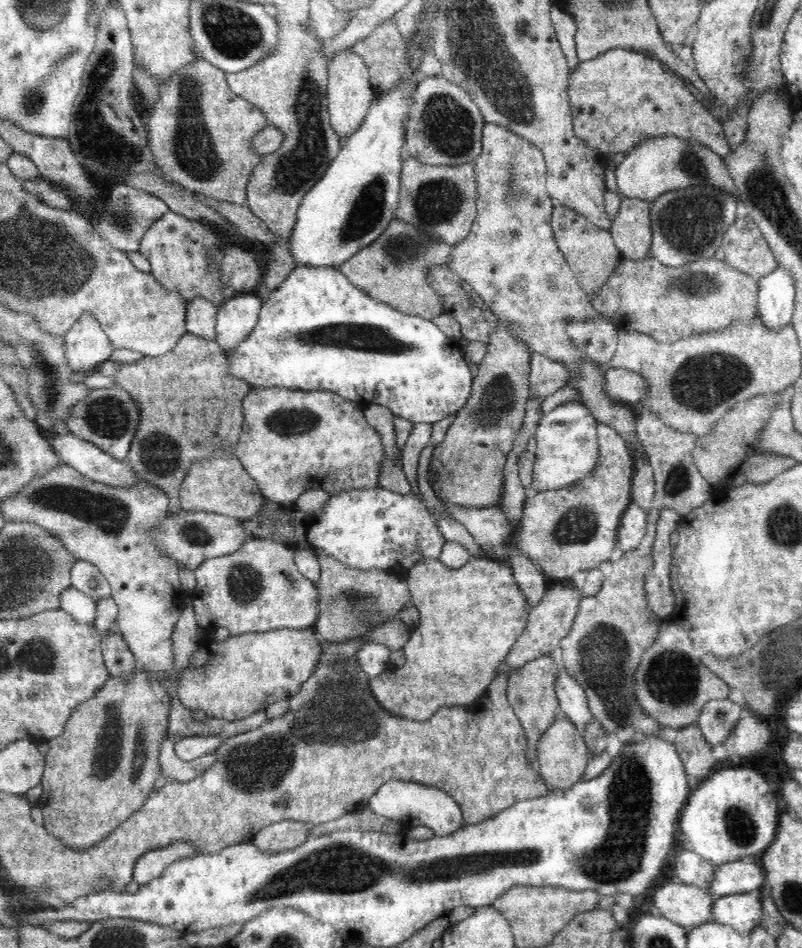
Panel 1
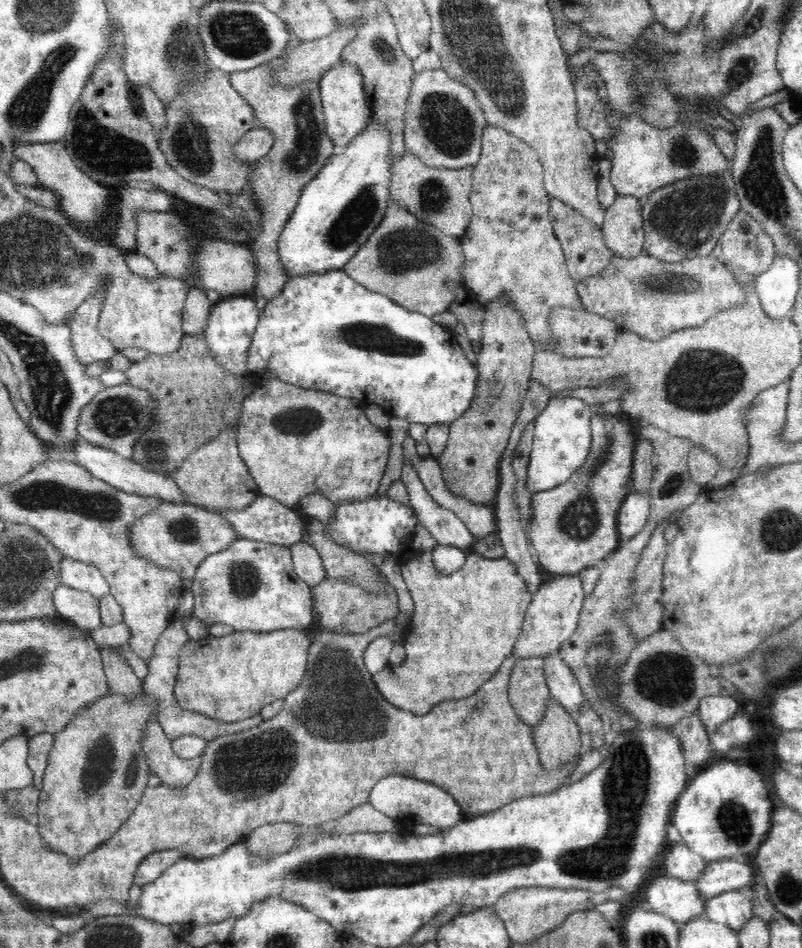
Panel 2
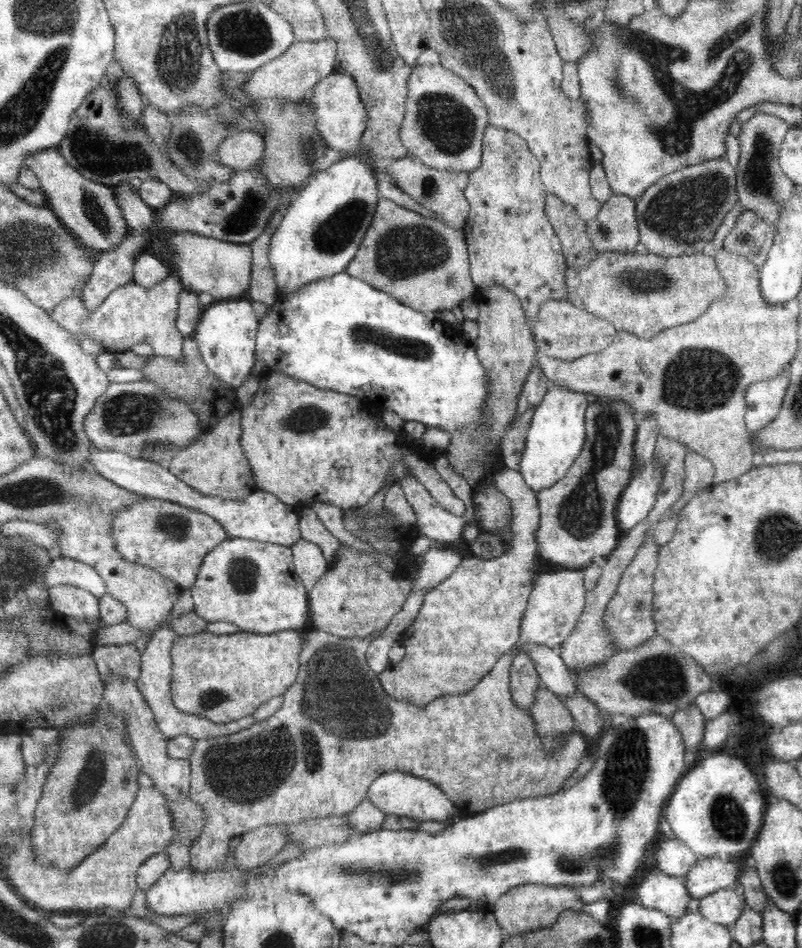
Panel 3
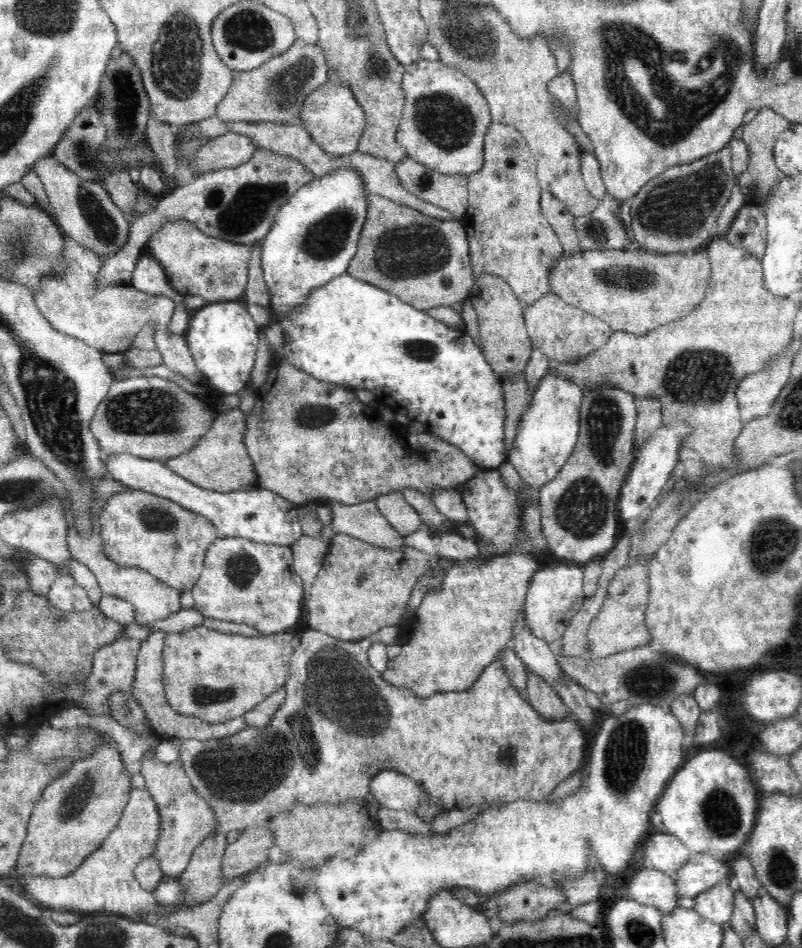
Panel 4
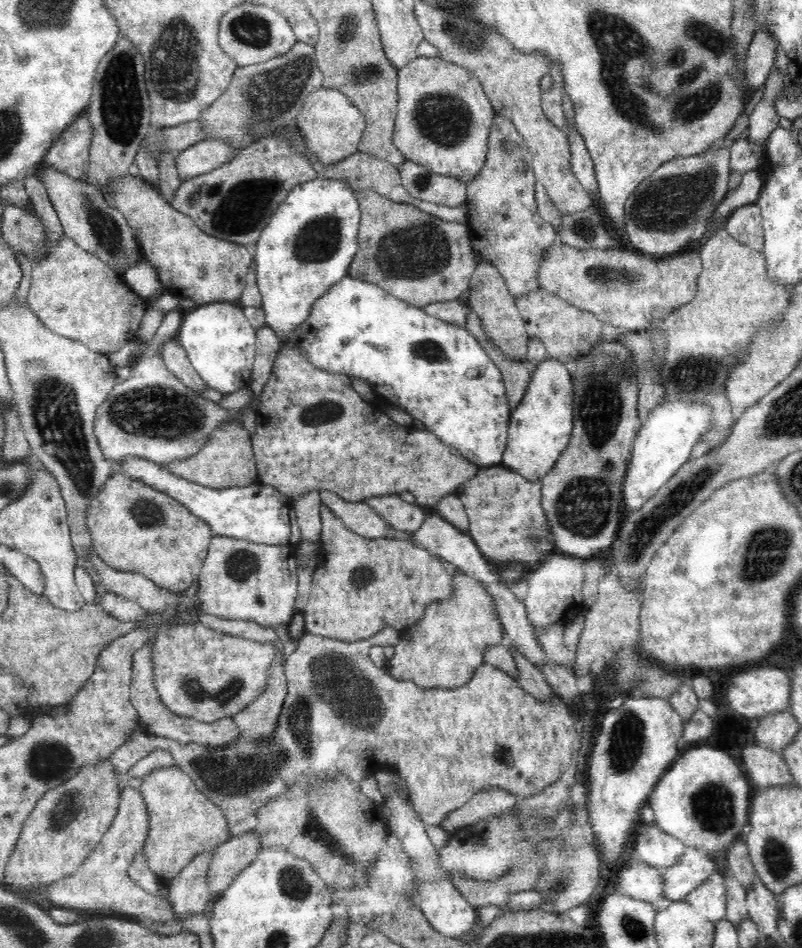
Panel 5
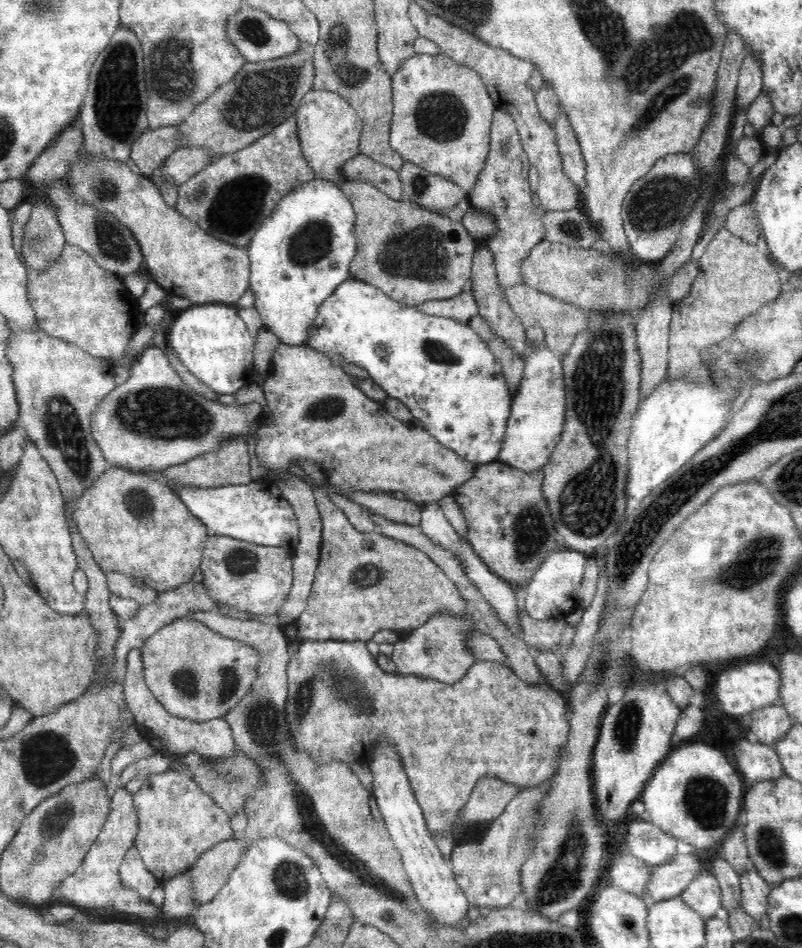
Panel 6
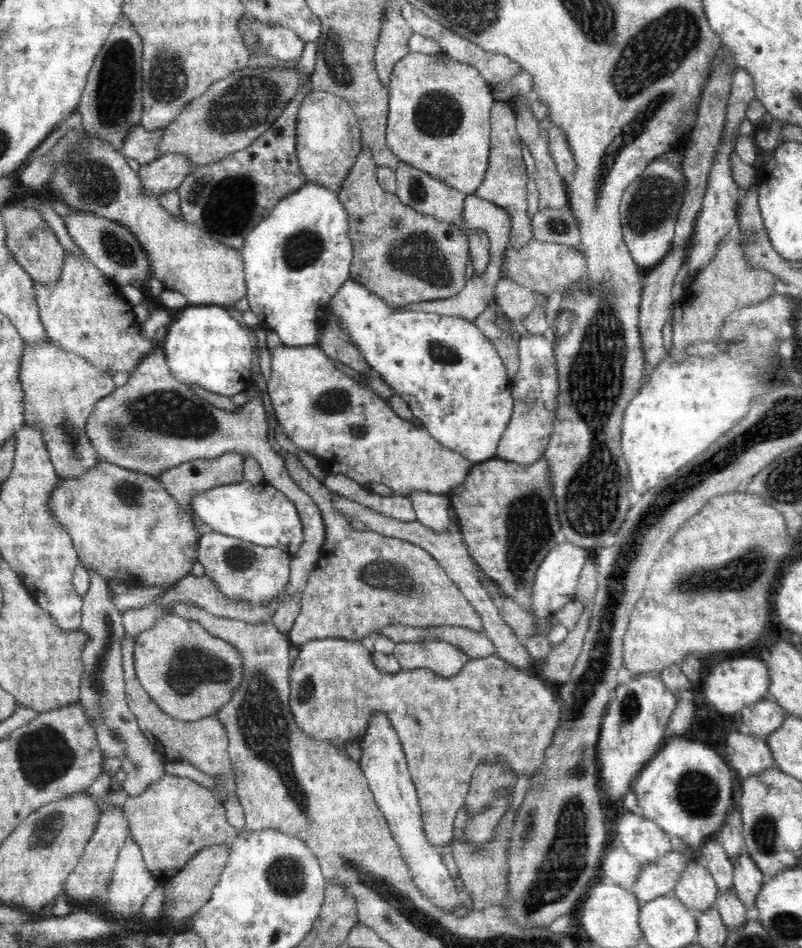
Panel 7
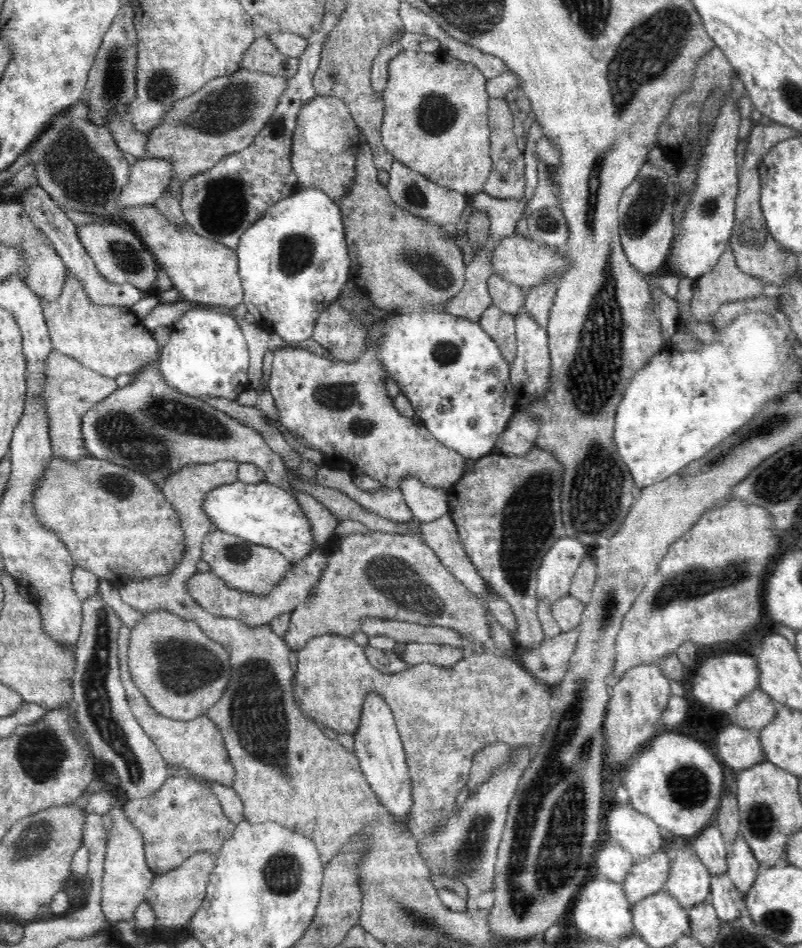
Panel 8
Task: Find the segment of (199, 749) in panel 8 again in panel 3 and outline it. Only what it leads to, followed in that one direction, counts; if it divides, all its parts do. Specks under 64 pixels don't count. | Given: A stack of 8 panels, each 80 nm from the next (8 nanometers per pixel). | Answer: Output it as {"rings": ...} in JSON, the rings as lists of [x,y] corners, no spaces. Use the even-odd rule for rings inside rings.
{"rings":[[[164,622],[154,632],[152,638],[150,638],[150,642],[146,644],[146,650],[141,654],[140,678],[136,680],[136,687],[138,687],[138,690],[140,690],[148,705],[150,705],[150,710],[154,713],[154,720],[158,723],[162,734],[168,739],[186,735],[197,740],[208,740],[214,737],[231,735],[250,728],[256,721],[252,715],[224,724],[216,723],[208,718],[199,717],[196,714],[185,713],[176,708],[174,701],[172,701],[172,693],[170,693],[170,676],[172,676],[172,646],[174,646],[174,642],[176,642],[178,636],[178,633],[167,622]]]}

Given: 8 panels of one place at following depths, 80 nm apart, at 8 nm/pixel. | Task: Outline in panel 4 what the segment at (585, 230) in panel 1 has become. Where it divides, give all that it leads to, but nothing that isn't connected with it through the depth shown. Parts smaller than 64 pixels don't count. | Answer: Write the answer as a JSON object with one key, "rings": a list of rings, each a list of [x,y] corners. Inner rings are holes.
{"rings":[[[541,188],[540,211],[556,231],[565,254],[581,254],[585,251],[574,227],[576,217],[548,189]]]}

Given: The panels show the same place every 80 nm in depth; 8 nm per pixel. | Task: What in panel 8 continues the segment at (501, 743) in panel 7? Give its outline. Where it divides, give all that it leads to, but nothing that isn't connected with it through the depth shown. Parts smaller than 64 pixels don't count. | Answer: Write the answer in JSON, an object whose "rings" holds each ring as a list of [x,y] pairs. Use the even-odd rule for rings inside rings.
{"rings":[[[322,634],[308,640],[302,650],[297,651],[298,664],[293,676],[293,695],[300,712],[318,726],[327,726],[337,734],[352,734],[358,730],[362,704],[368,692],[379,694],[391,708],[401,741],[404,743],[409,778],[413,789],[412,834],[422,841],[437,829],[444,829],[448,818],[456,808],[456,798],[466,786],[470,775],[470,764],[476,752],[484,746],[505,742],[511,750],[529,746],[534,757],[536,748],[542,744],[544,734],[552,722],[554,695],[546,691],[544,684],[532,676],[517,660],[494,654],[490,649],[474,652],[462,658],[452,668],[444,668],[424,662],[408,666],[397,673],[378,671],[366,657],[364,647],[351,637],[339,634]]]}

